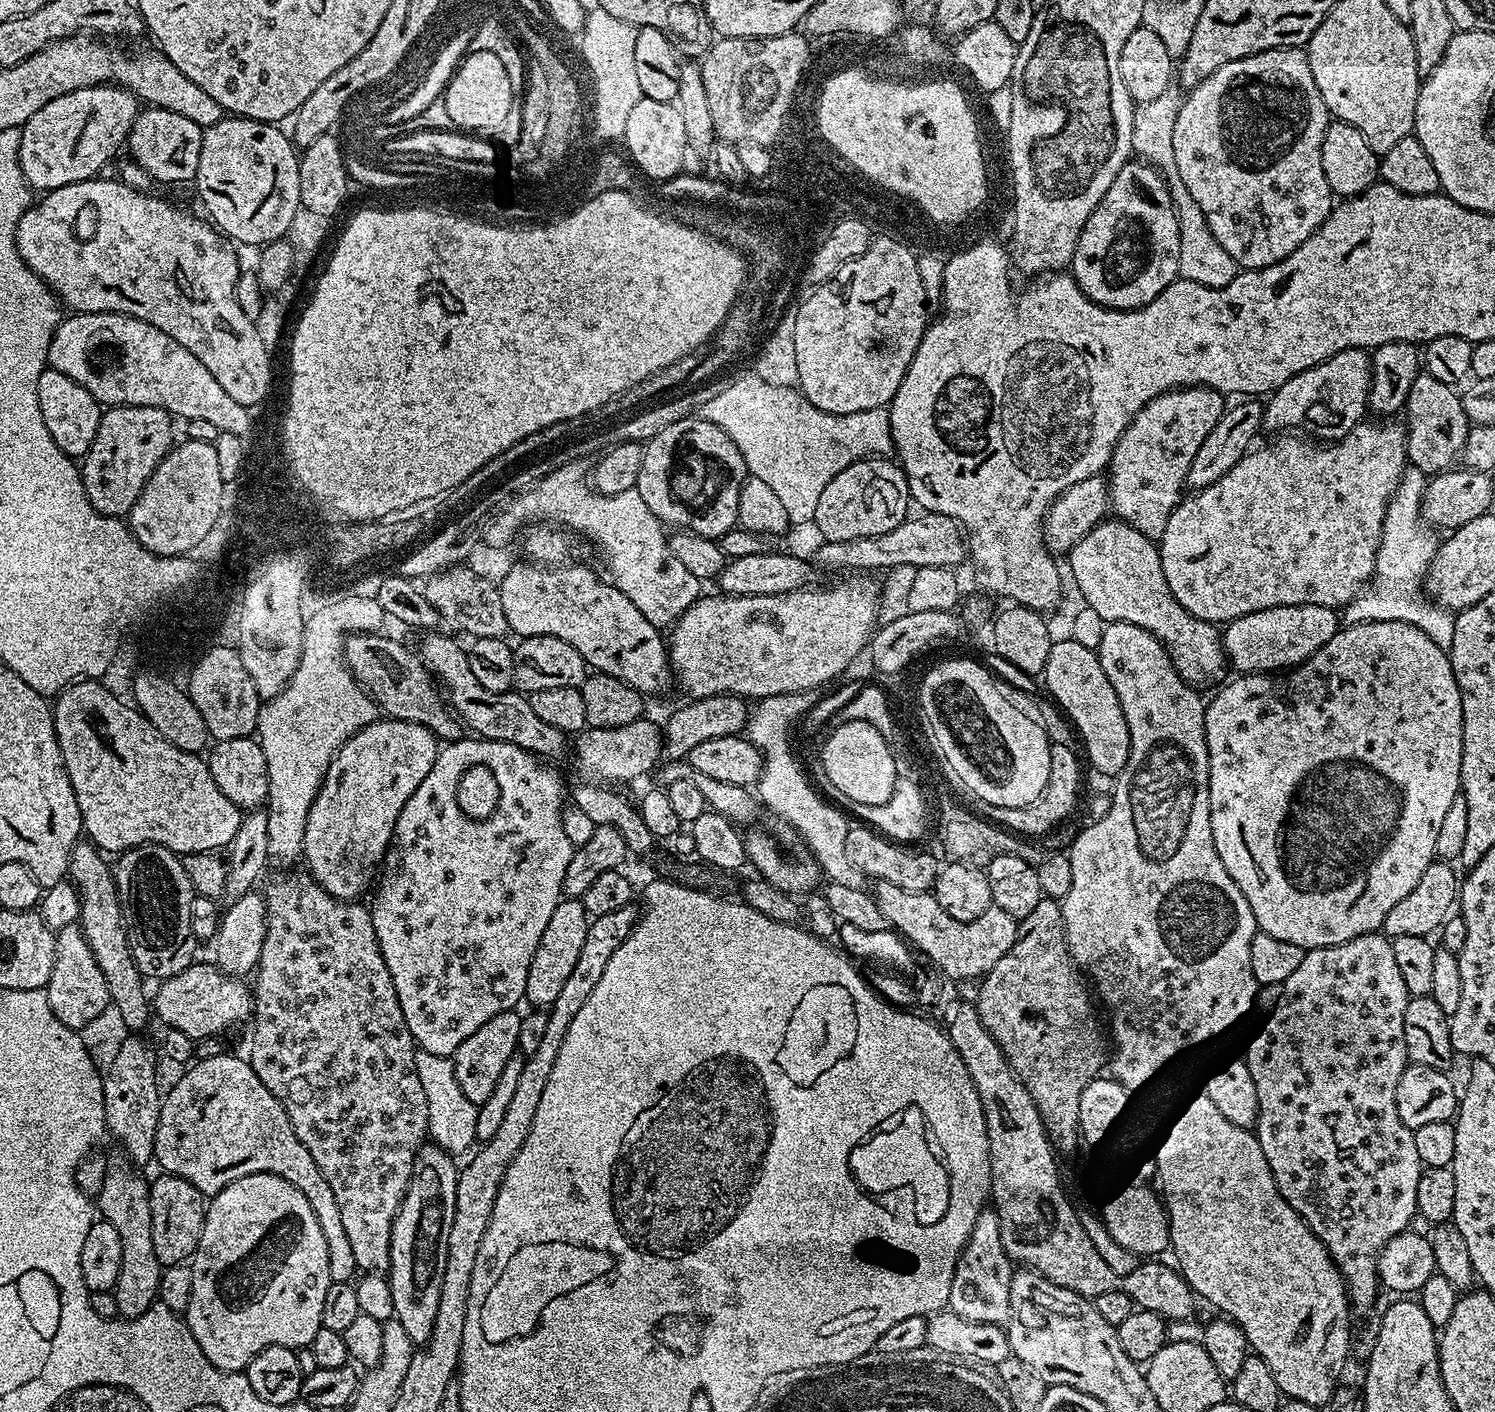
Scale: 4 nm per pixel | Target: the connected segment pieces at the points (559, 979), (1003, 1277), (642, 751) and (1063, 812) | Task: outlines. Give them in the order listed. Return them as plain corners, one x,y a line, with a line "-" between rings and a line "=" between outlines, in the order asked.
564,898
550,914
550,922
542,934
542,942
538,942
538,950
534,950
534,962
530,962
530,970
526,974
526,990
524,1000
537,1009
547,1009
558,998
562,985
582,955
582,946
586,943
586,930
590,917
584,908
584,901
580,898
=
985,1208
975,1220
970,1238
960,1251
954,1266
954,1282
950,1282
948,1308
954,1314
970,1321
1003,1325
1007,1323
1010,1308
1010,1282
1014,1266
1007,1256
1000,1238
997,1214
992,1208
=
641,718
630,722
626,726
617,728
590,728
575,737
576,760
585,772
585,777
595,778
600,782
611,782
613,785
622,786
626,780
636,780
657,767
662,756
662,732
659,727
=
1058,742
1052,744
1052,749
1050,750
1050,778
1046,782
1046,786
1042,790
1042,794
1039,796
1037,800
1034,802
1030,802
1026,806
1014,806
1013,808
1007,808
1006,806
994,806
993,804
982,804
982,803
977,803
975,805
974,811
979,817
981,821
984,822
991,822
993,825
999,826
1013,834
1019,834
1021,837
1024,838
1042,838
1038,836
1044,836
1049,833
1051,833
1053,830
1055,830
1065,819
1068,817
1071,817
1073,813
1077,811
1078,806
1076,806
1076,803
1078,803
1080,800
1080,760
1078,757
1076,757
1076,752
1074,749
1071,748
1070,745
1068,744
1058,744

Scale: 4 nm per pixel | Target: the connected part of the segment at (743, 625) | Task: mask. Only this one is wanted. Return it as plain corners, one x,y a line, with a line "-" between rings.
852,574
845,584
836,584
833,588
816,588
817,586
805,586
799,588
797,592
787,592
786,594
770,594
769,596
734,596
731,594
715,594
716,596
701,595
700,598
675,620
670,628
670,633
666,643
668,646
668,662
671,675
685,688
692,698
702,696
743,696
745,698
759,698
762,696
773,696
774,694
786,694
787,692
810,692
820,690
827,680
832,680
835,676
843,677
848,667
856,660
856,655
860,651
869,647
870,641
878,627
876,615
879,610
881,585
868,574

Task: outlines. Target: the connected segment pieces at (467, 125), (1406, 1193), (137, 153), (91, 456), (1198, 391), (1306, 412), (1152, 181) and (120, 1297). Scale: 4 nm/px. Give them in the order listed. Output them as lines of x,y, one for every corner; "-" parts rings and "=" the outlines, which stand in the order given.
469,51
460,62
456,73
447,84
442,96
442,105
448,111
455,127
460,130
480,130
476,128
495,129
506,114
509,113
514,99
510,78
506,78
506,69
502,67
502,58
490,52
=
1371,932
1370,934
1362,934
1358,938
1350,938
1350,942
1342,942
1338,946
1326,946
1325,948
1310,948
1305,951
1302,963
1299,964
1298,970
1294,970
1294,974
1290,974
1282,982
1277,984
1269,984
1259,993
1258,996
1258,1016
1260,1012
1260,1025
1256,1028
1256,1033
1252,1036
1252,1041
1248,1044
1248,1056
1246,1055
1246,1063
1250,1070
1250,1078
1254,1078
1254,1090
1258,1090
1258,1118
1254,1125
1254,1131
1258,1142
1262,1146
1262,1154
1266,1154
1266,1162
1270,1162
1270,1170
1274,1174
1274,1182
1278,1186
1278,1190
1282,1194
1282,1198
1286,1198
1286,1202
1298,1213
1306,1222
1306,1226
1310,1226
1310,1230
1314,1230
1314,1234
1322,1241
1333,1263
1336,1264
1337,1271
1340,1272
1340,1277
1343,1280
1344,1287
1347,1289
1347,1300
1353,1309
1356,1308
1360,1312
1364,1312
1376,1300
1376,1291
1381,1291
1380,1275
1376,1272
1376,1263
1380,1257
1380,1251
1386,1246
1386,1242
1390,1242
1390,1238
1394,1238
1400,1232
1409,1231
1411,1220
1416,1216
1416,1195
1418,1194
1418,1178
1422,1171
1422,1165
1418,1158
1418,1149
1414,1146
1414,1131
1406,1126
1406,1122
1402,1122
1402,1118
1398,1118
1398,1102
1396,1095
1398,1094
1398,1078
1402,1078
1402,1070
1407,1068
1410,1061
1406,1054
1406,1030
1402,1030
1402,1022
1406,1018
1406,1006
1410,997
1406,990
1406,982
1402,982
1402,973
1398,971
1398,962
1394,959
1394,950
1389,937
1380,932
=
148,106
137,116
128,135
126,148
127,151
132,151
131,159
134,163
146,170
153,181
180,184
183,180
195,181
203,138
204,134
198,122
182,118
182,114
174,114
174,110
=
118,404
101,415
98,434
94,434
94,442
82,458
80,473
86,498
94,510
104,516
127,517
150,474
154,474
166,453
174,447
172,424
173,417
166,410
154,406
=
1173,388
1142,406
1120,435
1106,469
1108,503
1111,511
1134,526
1138,534
1146,534
1154,542
1166,534
1166,522
1170,522
1170,514
1185,491
1190,462
1194,462
1206,434
1222,418
1224,400
1212,388
=
1362,348
1342,350
1326,362
1310,370
1302,370
1302,374
1294,374
1294,378
1282,382
1282,386
1278,386
1264,404
1264,428
1303,430
1320,442
1344,440
1346,434
1365,419
1364,412
1369,411
1368,391
1371,385
1371,355
=
1129,162
1118,170
1118,178
1110,182
1110,190
1098,202
1094,214
1086,222
1074,250
1070,275
1096,304
1103,308
1145,308
1166,286
1178,279
1178,218
1168,183
1147,162
=
117,1154
108,1160
108,1169
104,1172
104,1181
100,1184
100,1200
98,1196
98,1212
103,1219
118,1230
122,1241
122,1266
118,1270
118,1282
115,1286
116,1301
120,1316
135,1318
146,1314
150,1306
157,1303
159,1294
160,1275
162,1265
158,1262
158,1254
154,1254
154,1230
150,1222
150,1180
144,1177
139,1167
123,1155

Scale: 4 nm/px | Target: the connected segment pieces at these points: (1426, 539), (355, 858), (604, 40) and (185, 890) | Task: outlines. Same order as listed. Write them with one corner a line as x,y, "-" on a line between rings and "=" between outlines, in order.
1408,466
1405,467
1398,486
1393,490
1390,502
1386,506
1386,514
1382,522
1382,534
1378,542
1378,554
1376,555
1376,571
1370,583
1361,591
1351,604
1345,604
1342,609
1342,620
1345,625
1365,624
1366,622
1406,622
1410,626
1418,626
1430,637
1438,647
1448,650
1454,642
1455,615
1449,609
1440,607
1426,595
1424,578
1428,574
1428,568
1436,557
1438,540
1435,540
1433,529
1422,519
1420,507
1424,491
1428,485
1429,477
1422,470
=
378,718
372,724
359,728
336,751
322,786
310,806
302,853
303,863
308,863
307,871
327,892
340,900
355,901
367,890
368,883
370,888
378,869
384,863
384,855
388,853
398,814
402,814
402,806
410,802
410,794
422,786
422,778
430,774
430,766
434,766
437,751
436,735
426,726
391,718
=
598,6
593,7
593,11
591,9
585,17
580,48
596,88
594,130
602,140
617,141
623,137
630,111
634,110
634,103
642,96
638,74
635,73
636,29
635,25
622,22
=
140,844
119,853
114,864
116,889
120,892
120,905
124,911
124,925
128,931
130,954
134,954
134,962
141,976
151,978
156,982
169,980
182,970
189,968
197,959
196,947
198,941
194,930
190,930
190,906
194,895
190,886
190,878
186,878
184,861
175,852
162,847
160,844

